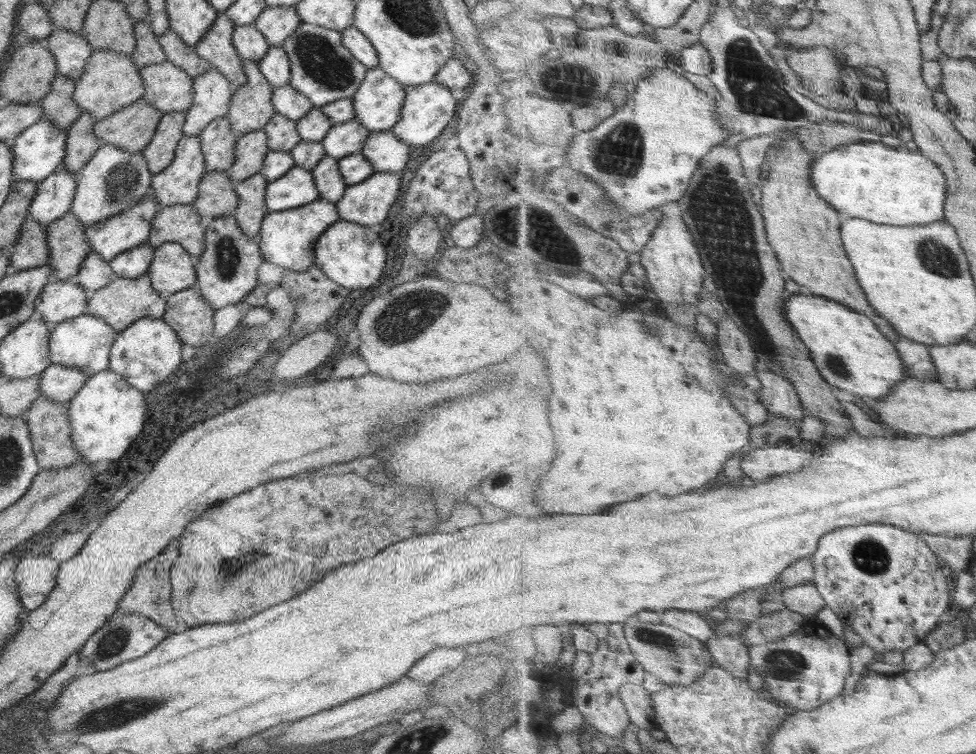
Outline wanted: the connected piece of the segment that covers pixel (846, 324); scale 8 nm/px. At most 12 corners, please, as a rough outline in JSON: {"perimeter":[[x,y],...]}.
{"perimeter":[[816,294],[788,319],[832,385],[880,399],[909,377],[871,317]]}

